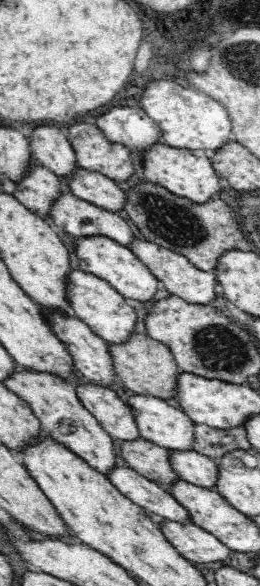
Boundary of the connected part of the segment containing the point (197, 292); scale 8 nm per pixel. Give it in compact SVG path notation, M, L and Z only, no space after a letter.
M134 238L129 247L134 256L138 258L156 276L158 281L162 281L171 294L177 295L182 299L193 304L208 304L216 297L217 278L214 272L202 271L194 267L184 255L179 255L174 251L169 251L156 243L148 240Z

